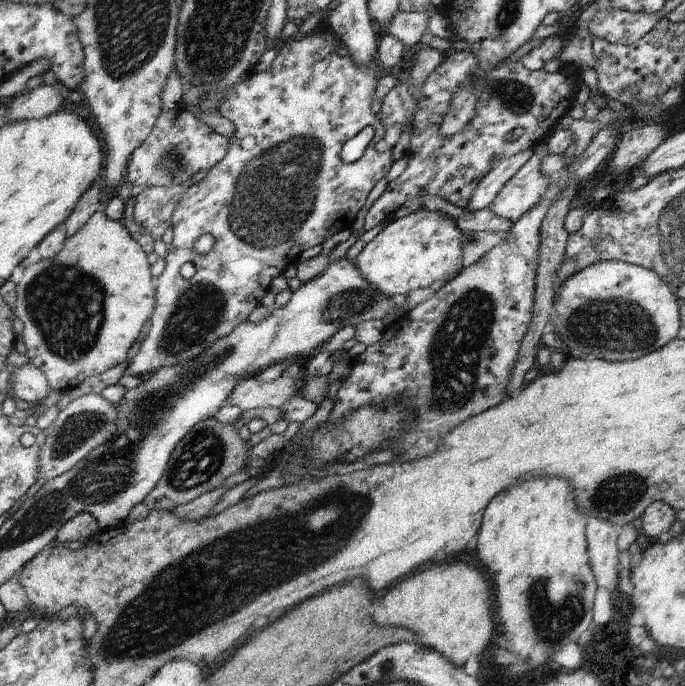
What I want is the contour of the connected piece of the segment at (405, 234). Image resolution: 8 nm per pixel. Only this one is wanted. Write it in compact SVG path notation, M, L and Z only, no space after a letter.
M421 207L413 214L397 220L393 219L385 224L383 230L365 246L365 250L353 261L365 280L371 282L377 290L381 290L389 298L402 300L413 290L427 288L437 280L446 280L447 276L451 278L451 274L458 275L463 271L463 246L465 242L463 232L449 216Z

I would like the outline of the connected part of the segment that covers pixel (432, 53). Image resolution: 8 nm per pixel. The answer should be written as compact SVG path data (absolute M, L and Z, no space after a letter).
M421 43L419 56L417 56L417 60L414 62L415 66L413 66L407 81L418 103L420 102L419 98L423 96L423 86L425 86L427 78L444 62L446 55L446 53L439 52L435 48Z

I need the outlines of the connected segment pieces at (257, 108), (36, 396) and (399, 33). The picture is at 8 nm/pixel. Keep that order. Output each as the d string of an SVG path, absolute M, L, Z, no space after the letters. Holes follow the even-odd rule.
M321 34L307 35L297 38L290 43L281 43L277 47L274 63L269 69L262 73L254 73L251 78L237 84L235 88L231 88L225 98L221 100L219 113L232 121L236 128L236 133L231 138L231 144L228 151L228 156L217 164L212 170L209 170L207 176L199 182L199 184L190 184L189 190L183 194L175 214L173 214L173 241L171 243L170 252L167 254L166 268L162 275L158 277L158 286L156 289L156 308L153 317L151 318L151 328L148 331L145 339L141 342L138 353L131 359L128 364L125 374L130 374L135 377L142 378L144 376L153 375L159 368L163 366L177 366L183 362L191 362L197 356L201 356L207 348L211 348L219 338L229 336L239 324L249 321L251 312L262 305L263 298L269 293L269 286L273 282L273 278L282 276L287 266L297 263L298 258L303 252L315 248L315 246L323 245L331 236L342 232L343 230L351 229L353 222L357 220L359 210L365 206L367 196L371 194L371 190L377 186L377 182L386 178L393 167L393 151L390 147L384 146L386 131L381 122L379 114L375 114L371 110L371 104L377 94L378 82L381 69L379 67L361 68L353 62L353 58L349 56L339 56L337 46L329 46L329 42L321 36ZM370 126L374 130L374 137L368 144L364 155L354 163L343 164L341 160L341 152L343 146L347 144L347 140L355 138L361 130L365 130ZM250 134L256 140L256 145L251 150L245 151L241 140ZM210 234L215 238L216 243L214 248L207 254L197 254L195 250L195 242L203 236ZM190 263L196 269L195 275L189 280L182 280L181 268L183 264Z
M32 363L17 367L11 376L11 393L27 402L39 406L49 397L50 385L45 374Z
M399 10L391 24L391 35L399 38L405 46L420 44L429 30L429 15L432 12L407 13Z

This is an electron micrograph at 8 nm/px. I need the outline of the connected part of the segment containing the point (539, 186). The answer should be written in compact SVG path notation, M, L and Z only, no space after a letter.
M535 154L505 186L491 210L503 219L513 220L518 223L521 216L531 211L533 206L537 206L547 190L550 180L541 172L541 156Z

